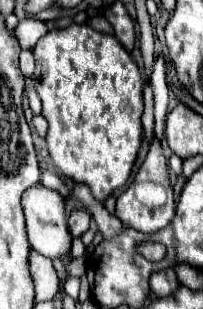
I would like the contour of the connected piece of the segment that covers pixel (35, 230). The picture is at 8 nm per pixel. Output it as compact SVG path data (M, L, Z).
M37 184L35 188L31 186L29 190L25 190L21 204L25 210L25 218L27 218L27 238L29 238L31 248L35 248L39 254L43 254L47 258L61 258L63 254L69 254L71 236L67 230L65 204L63 204L61 194L43 184Z

